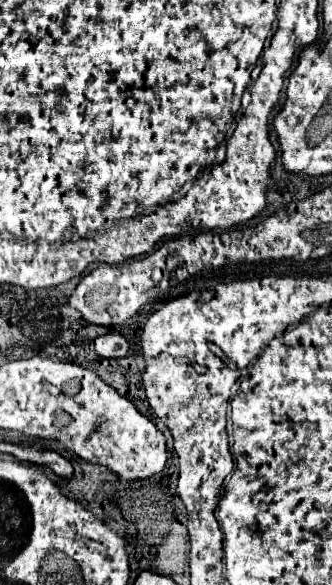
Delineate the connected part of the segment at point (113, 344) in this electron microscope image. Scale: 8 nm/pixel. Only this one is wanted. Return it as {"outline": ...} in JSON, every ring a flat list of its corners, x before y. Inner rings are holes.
{"outline":[[106,334,96,338,96,353,104,358,124,358,130,352,130,342,122,334]]}

